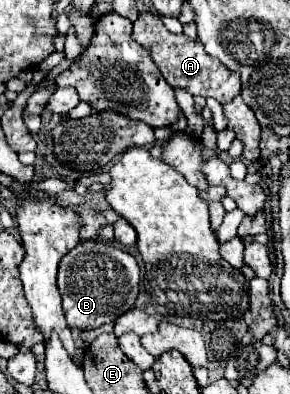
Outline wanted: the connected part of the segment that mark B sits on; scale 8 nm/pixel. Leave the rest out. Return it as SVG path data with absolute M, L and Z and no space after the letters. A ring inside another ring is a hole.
M81 241L61 259L57 285L69 327L91 331L117 321L133 307L139 293L139 265L121 247L101 241Z

